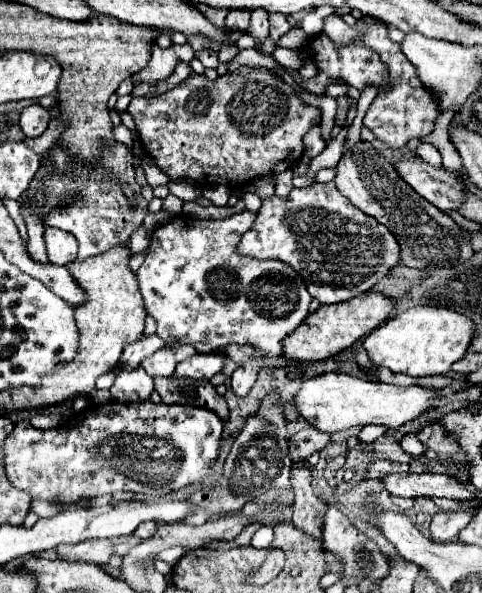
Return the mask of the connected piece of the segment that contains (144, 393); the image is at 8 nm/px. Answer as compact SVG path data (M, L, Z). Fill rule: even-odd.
M140 367L134 371L120 371L110 395L118 403L144 403L150 401L150 393L154 391L154 379L146 375Z

